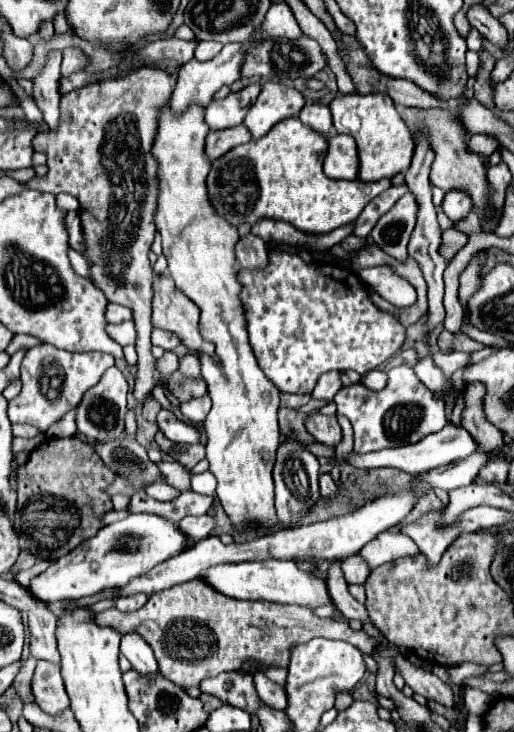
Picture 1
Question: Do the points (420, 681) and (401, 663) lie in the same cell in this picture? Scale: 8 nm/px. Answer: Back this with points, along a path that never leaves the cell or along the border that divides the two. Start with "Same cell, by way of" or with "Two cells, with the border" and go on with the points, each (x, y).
Same cell, by way of (410, 673)

